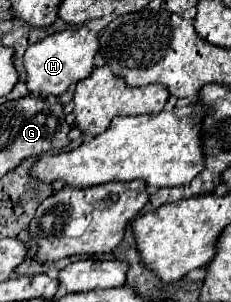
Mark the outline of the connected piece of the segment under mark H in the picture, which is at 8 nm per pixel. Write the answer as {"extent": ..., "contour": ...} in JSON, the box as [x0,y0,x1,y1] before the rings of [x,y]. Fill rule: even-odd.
{"extent":[25,26,99,98],"contour":[[[71,26],[63,32],[45,36],[43,40],[31,44],[25,50],[25,70],[27,70],[27,88],[33,96],[49,98],[61,96],[71,84],[87,78],[93,72],[93,58],[99,50],[99,36],[87,26]]]}

